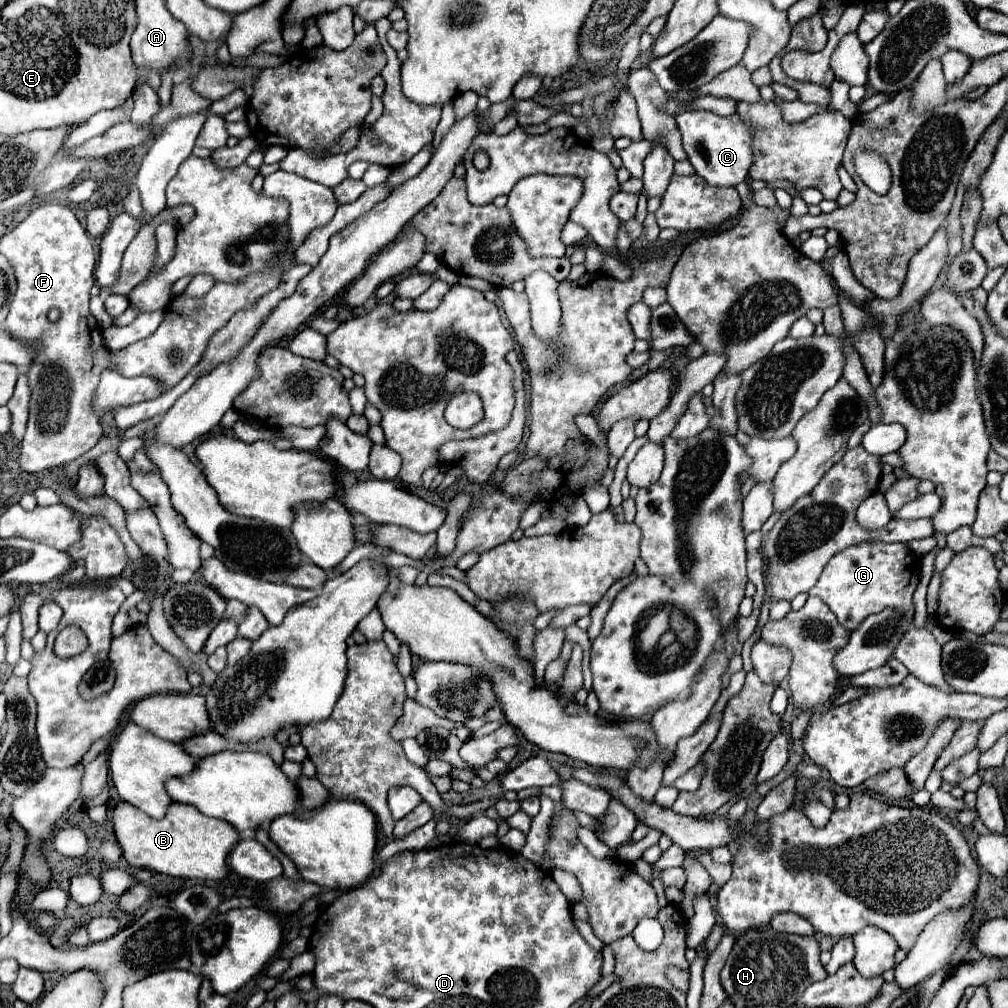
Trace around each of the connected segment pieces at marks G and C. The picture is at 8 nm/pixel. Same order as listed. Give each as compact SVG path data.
M864 542L846 548L826 564L818 584L808 592L818 596L836 614L840 626L846 630L856 630L870 614L882 612L886 608L902 610L914 620L914 590L920 582L920 558L910 550L908 542Z
M690 110L676 116L676 124L682 132L684 150L688 160L696 168L708 184L712 186L736 186L746 180L748 170L752 166L752 134L754 130L748 128L738 114L722 118L708 110Z

